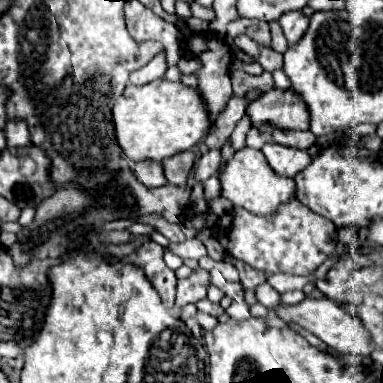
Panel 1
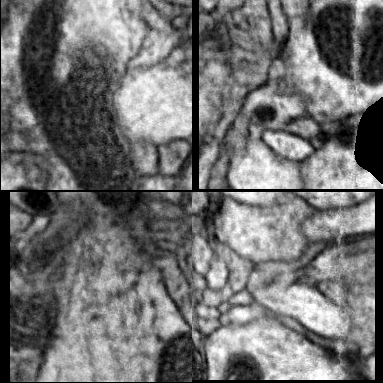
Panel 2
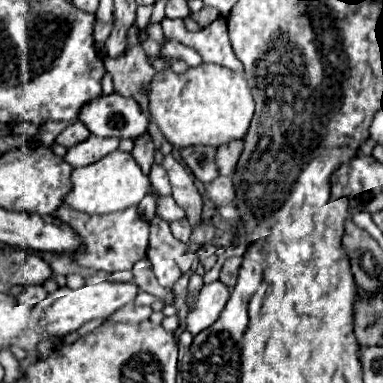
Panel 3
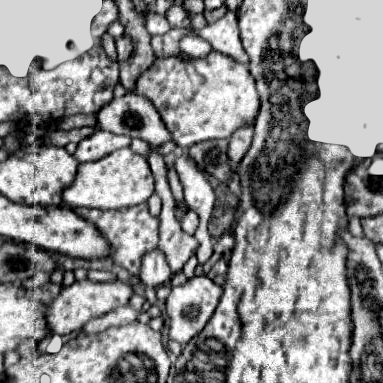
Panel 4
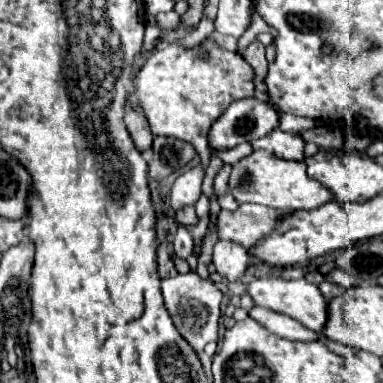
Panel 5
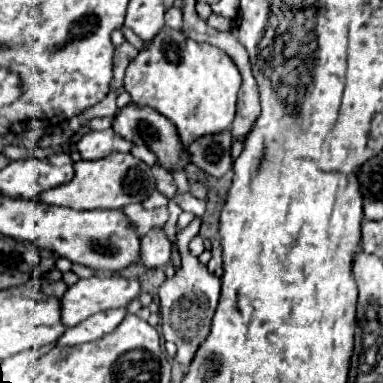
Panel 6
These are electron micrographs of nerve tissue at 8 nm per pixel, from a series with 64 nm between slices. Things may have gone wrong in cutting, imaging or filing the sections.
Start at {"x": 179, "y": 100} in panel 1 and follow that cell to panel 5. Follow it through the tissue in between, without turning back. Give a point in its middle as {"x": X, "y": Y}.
{"x": 182, "y": 91}

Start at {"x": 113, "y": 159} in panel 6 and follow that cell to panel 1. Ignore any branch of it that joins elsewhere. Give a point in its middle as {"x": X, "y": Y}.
{"x": 246, "y": 180}

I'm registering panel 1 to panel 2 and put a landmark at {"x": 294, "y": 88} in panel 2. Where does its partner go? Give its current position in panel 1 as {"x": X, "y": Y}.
{"x": 292, "y": 100}

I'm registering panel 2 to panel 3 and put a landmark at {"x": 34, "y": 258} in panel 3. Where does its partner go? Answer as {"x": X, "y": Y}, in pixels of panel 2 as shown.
{"x": 329, "y": 250}

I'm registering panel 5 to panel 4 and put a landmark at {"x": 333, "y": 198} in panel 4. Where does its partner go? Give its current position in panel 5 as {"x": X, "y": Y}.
{"x": 49, "y": 198}

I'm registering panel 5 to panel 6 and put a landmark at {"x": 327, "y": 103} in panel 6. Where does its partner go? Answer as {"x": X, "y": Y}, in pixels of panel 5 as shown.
{"x": 55, "y": 103}

